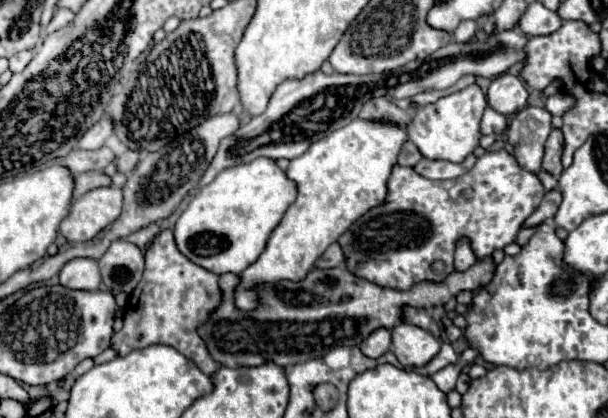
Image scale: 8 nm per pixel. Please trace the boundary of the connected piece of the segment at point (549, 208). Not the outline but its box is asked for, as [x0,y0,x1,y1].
[522,190,562,228]

